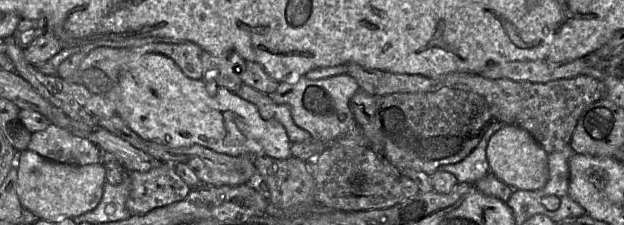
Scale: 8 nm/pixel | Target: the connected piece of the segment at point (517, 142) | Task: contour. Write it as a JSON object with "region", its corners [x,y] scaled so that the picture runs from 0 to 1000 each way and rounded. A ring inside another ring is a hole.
{"region":[[[811,551],[785,618],[780,658],[785,760],[822,840],[864,844],[880,800],[878,680],[840,569]]]}

